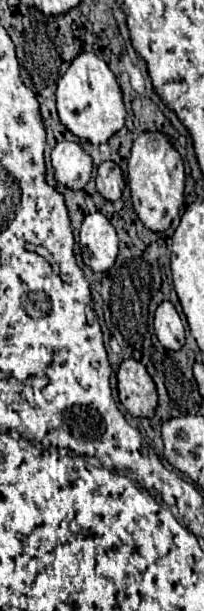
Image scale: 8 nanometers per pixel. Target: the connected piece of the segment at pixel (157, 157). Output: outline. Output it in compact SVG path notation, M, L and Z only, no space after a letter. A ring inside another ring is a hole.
M145 132L133 142L127 176L129 176L133 208L143 226L151 232L165 232L171 226L173 218L179 216L179 208L183 206L183 186L185 186L183 160L179 152L169 144L165 134Z

